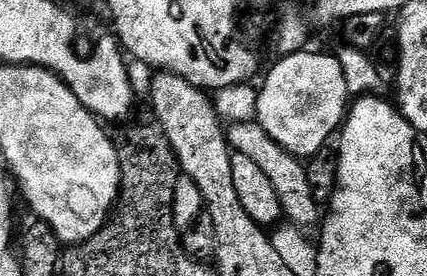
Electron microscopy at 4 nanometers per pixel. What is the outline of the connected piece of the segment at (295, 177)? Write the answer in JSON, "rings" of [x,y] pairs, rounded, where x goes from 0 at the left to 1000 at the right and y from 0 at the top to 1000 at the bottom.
{"rings":[[[600,435],[571,442],[564,457],[536,453],[529,482],[536,533],[550,554],[595,580],[595,594],[604,594],[604,609],[614,609],[614,623],[623,623],[632,667],[642,667],[642,696],[651,696],[651,739],[663,786],[681,815],[705,826],[752,815],[754,746],[752,736],[735,725],[735,710],[726,699],[726,663],[717,656],[717,598],[700,569],[653,529]]]}

